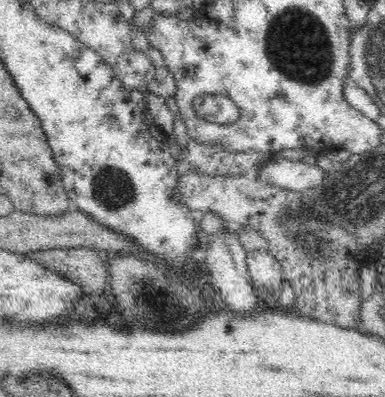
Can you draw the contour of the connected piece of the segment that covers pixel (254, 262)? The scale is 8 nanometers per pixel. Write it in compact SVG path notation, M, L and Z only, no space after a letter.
M251 251L247 254L248 273L255 286L263 286L273 292L281 288L283 270L268 251Z

